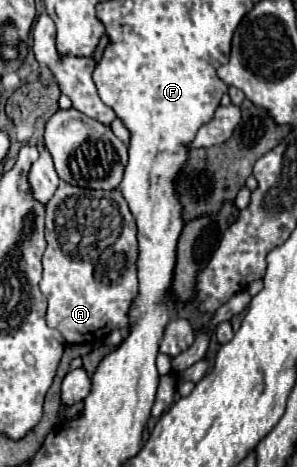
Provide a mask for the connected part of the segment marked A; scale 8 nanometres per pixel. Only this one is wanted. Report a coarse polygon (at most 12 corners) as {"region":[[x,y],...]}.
{"region":[[60,183],[40,289],[68,345],[126,329],[136,223]]}

